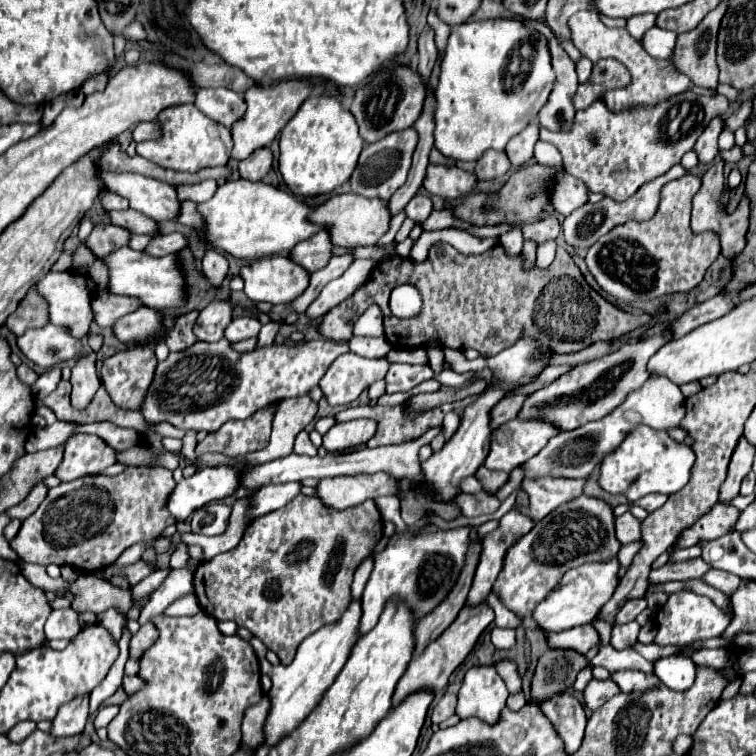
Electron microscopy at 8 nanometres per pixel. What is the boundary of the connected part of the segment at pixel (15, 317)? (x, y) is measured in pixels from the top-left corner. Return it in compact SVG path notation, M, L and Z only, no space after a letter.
M29 292L17 306L17 310L7 318L7 328L15 336L23 334L29 328L43 328L47 324L47 312L43 312L43 300Z

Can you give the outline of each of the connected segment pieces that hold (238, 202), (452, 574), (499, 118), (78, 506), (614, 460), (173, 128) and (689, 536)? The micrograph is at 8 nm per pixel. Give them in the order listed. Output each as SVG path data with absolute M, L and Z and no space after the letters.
M225 182L217 188L211 200L197 206L197 212L203 218L205 244L243 260L287 254L299 240L307 240L307 236L313 236L317 230L321 230L307 220L311 208L305 202L263 182Z
M383 496L375 499L381 517L389 517L395 524L395 534L391 536L387 548L375 554L375 568L371 578L363 590L363 616L361 616L361 634L367 634L379 620L385 602L395 594L405 600L411 608L415 608L417 618L425 616L447 596L453 588L455 578L463 568L463 556L469 544L469 528L457 530L435 530L435 532L407 532L400 515L400 501L396 496Z
M517 18L481 20L463 26L453 26L445 58L441 64L441 76L435 90L435 148L455 162L477 162L487 150L505 150L507 142L527 128L529 120L537 116L549 98L555 76L551 72L547 38L527 30Z
M139 466L125 468L119 476L91 476L89 480L91 484L87 484L87 478L81 478L77 482L51 488L37 512L23 520L11 548L25 562L43 566L69 564L75 570L81 570L81 574L89 574L111 566L123 550L143 542L147 548L141 554L141 560L153 568L153 540L161 536L167 526L177 522L167 510L167 498L175 488L171 472L165 468Z
M633 428L631 432L627 432L625 440L619 444L619 448L615 448L615 452L609 452L603 462L601 462L601 468L599 468L599 486L609 492L609 494L623 494L627 498L629 504L637 502L639 498L647 496L647 494L665 494L665 496L671 496L675 492L679 492L687 480L689 480L689 472L691 472L691 466L695 462L695 454L691 452L689 446L685 444L679 444L675 440L671 440L665 432L655 432L653 428Z
M193 104L191 106L171 106L157 116L161 126L161 136L157 140L145 140L137 144L137 154L155 162L161 168L177 170L177 172L199 172L203 168L225 166L231 158L233 140L231 130L215 124L203 112L199 112Z
M713 504L707 514L703 514L693 526L685 528L675 542L675 548L689 548L703 540L715 540L729 532L729 528L739 518L739 510L733 506Z

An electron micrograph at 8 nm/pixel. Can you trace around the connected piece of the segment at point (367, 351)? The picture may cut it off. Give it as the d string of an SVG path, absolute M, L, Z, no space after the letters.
M383 336L379 338L351 338L349 340L349 350L359 354L359 356L365 356L365 358L385 358L387 352L391 350L391 346L387 344L387 340Z

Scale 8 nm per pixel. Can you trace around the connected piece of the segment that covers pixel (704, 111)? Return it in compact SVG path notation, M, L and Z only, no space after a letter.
M691 90L675 94L655 106L631 106L621 112L611 112L597 100L591 108L575 114L569 130L551 132L541 128L539 136L559 148L567 174L583 180L591 192L603 192L609 198L623 202L645 182L679 164L681 156L693 148L707 122L721 116L727 110L727 104L727 98L721 94L699 96Z

